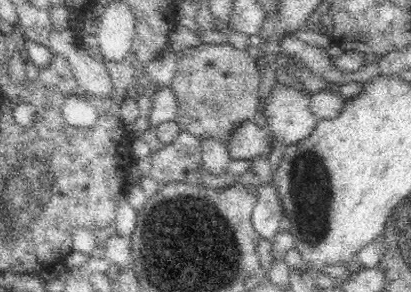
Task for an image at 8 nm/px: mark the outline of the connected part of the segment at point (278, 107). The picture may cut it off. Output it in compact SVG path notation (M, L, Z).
M280 83L274 88L271 98L264 106L264 115L268 129L285 146L296 145L307 140L318 123L318 119L311 110L310 97Z

